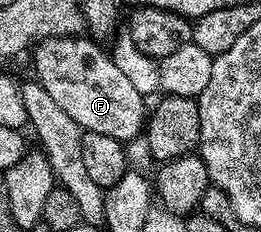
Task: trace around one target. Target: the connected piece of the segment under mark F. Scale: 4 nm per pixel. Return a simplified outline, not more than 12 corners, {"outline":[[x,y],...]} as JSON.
{"outline":[[85,35],[32,50],[35,80],[84,132],[142,136],[146,100]]}

